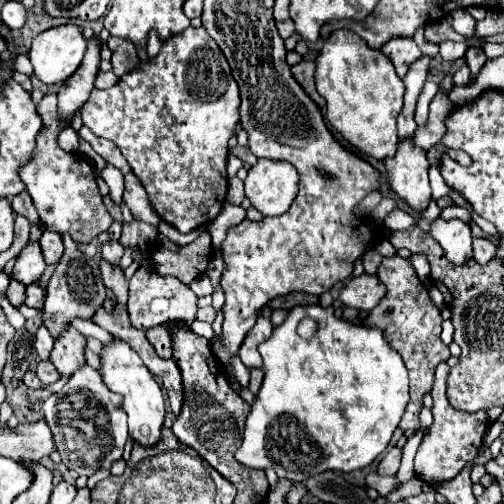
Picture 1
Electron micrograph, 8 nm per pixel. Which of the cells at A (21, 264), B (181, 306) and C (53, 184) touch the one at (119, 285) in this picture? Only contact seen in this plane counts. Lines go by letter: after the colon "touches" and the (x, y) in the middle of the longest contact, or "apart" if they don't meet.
A: apart
B: touches (128, 293)
C: apart

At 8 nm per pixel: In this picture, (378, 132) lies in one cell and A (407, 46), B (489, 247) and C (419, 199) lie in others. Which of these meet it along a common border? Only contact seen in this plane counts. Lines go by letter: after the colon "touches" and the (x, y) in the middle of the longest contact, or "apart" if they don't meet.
A: touches (391, 63)
B: apart
C: touches (394, 155)

